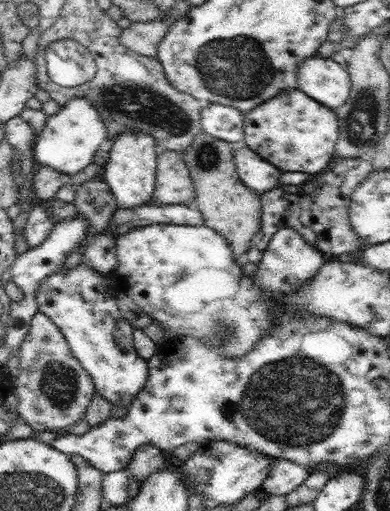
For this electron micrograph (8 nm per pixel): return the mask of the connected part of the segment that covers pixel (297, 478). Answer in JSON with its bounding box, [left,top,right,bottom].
[261,458,310,495]

